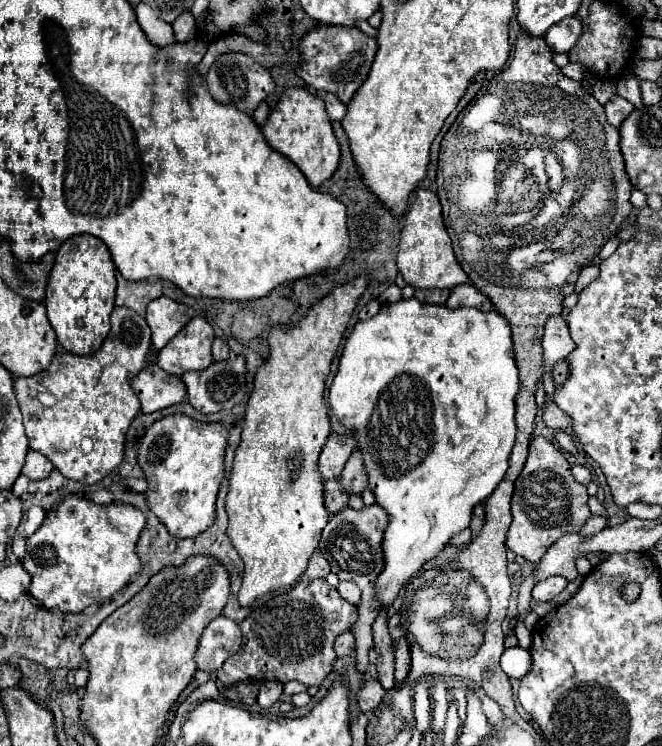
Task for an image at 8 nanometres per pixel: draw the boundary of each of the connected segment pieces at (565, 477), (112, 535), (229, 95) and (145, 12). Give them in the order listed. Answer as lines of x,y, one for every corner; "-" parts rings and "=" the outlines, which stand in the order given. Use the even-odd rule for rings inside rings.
541,436
533,438
529,444
527,462
515,480
515,492
511,500
513,522
507,530
505,546
517,556
523,556
525,560
537,564
547,548
555,544
563,534
581,530
581,526
591,516
587,500
587,488
573,478
565,456
549,440
=
77,494
65,496
35,534
27,538
21,564
31,576
29,594
43,608
57,608
61,612
83,612
89,606
111,600
139,572
135,544
143,522
143,514
133,506
117,502
99,506
=
225,52
217,56
205,78
207,78
209,92
217,102
231,104
247,114
253,114
259,102
263,102
275,90
275,82
271,74
261,64
257,64
249,54
243,54
243,52
=
139,2
139,4
135,6
135,14
137,14
137,20
139,20
143,32
147,34
147,38
149,38
155,46
165,48
165,46
169,46
169,44
175,42
175,40
173,40
173,28
171,28
171,24
165,24
165,22
155,14
155,10
153,10
151,6
147,6
145,2

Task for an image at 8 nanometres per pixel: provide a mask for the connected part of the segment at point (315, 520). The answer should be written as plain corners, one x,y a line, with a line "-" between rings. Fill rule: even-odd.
363,274
363,276
357,276
355,280
343,284
343,286
337,286
331,294
327,294
325,298
317,300
309,310
307,314
301,318
301,322
297,324
297,328
279,328
275,326
271,332
269,332
269,358
263,362
263,366
257,368
257,374
255,374
255,380
253,380
253,392
249,396
249,402
247,402
247,408
245,408
245,416
243,416
243,436
241,436
241,442
235,450
235,460
233,460
233,472
229,476
229,492
227,492
227,500
225,500
225,510
227,510
227,516
229,516
229,528
227,528
227,534
235,546
235,550
239,552
239,556
243,558
245,562
245,574
243,574
243,586
239,590
239,604
241,606
247,606
251,604
255,598
271,592
271,590
277,590
277,588
283,588
283,586
293,586
301,574
305,572
307,568
307,560
309,556
317,550
317,544
321,540
321,530
325,528
325,524
329,522
329,512
323,504
323,478
321,478
321,472
317,470
317,462
319,462
319,454
327,442
327,436
331,434
331,418
329,418
329,410
327,410
327,404
323,400
323,394
325,394
325,382
327,382
327,376
331,372
331,362
337,354
337,348
343,340
343,334
349,326
349,318
357,306
357,300
361,298
361,294
365,292
367,288
367,282
369,282
369,276

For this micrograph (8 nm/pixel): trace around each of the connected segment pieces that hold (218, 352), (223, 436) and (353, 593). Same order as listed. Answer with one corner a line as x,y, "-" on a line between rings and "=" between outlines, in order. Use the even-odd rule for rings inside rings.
215,338
215,342
213,342
213,362
221,362
221,360
227,360
227,358
231,358
231,350
227,346
227,340
=
171,414
163,416
161,420
153,422
145,436
141,438
141,444
137,448
137,462
147,478
147,490
145,498
149,504
149,510
155,512
155,516
165,524
167,532
175,538
193,538
207,530
211,522
215,520
215,500
217,492
223,480
223,448
227,446
227,430
223,424
205,424
197,422
185,414
=
339,582
337,590
339,590
339,594
341,594
347,602
351,602
351,604
359,604
361,590
359,590
359,586
357,586
355,582

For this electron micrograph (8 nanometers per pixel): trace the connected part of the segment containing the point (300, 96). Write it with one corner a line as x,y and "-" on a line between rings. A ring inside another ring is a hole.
287,88
281,94
277,106
271,110
263,124
263,134
277,152
285,154
293,160
293,164
299,166
299,170
305,174
307,182
313,188
331,178
335,166
339,164
339,146
331,122
327,120
323,100
313,96
305,88

